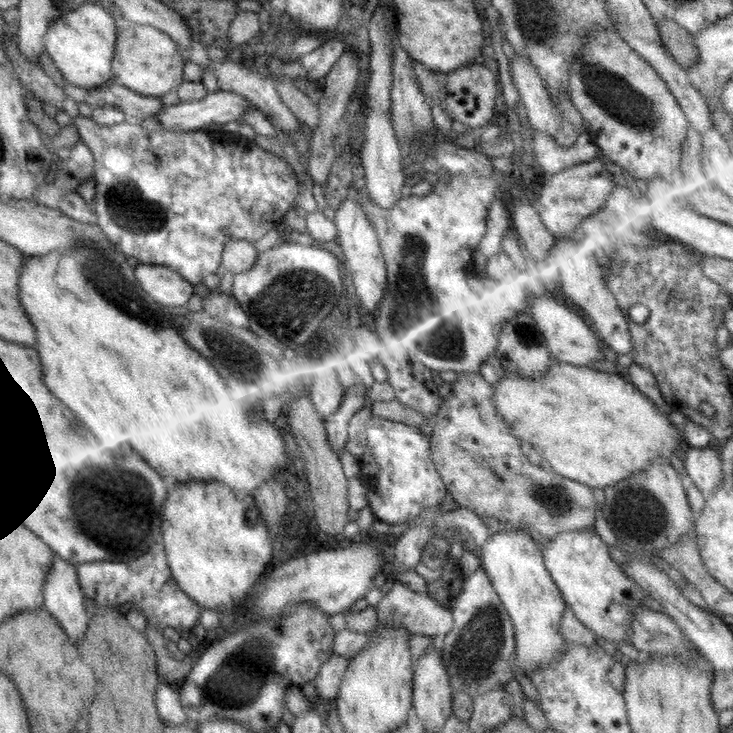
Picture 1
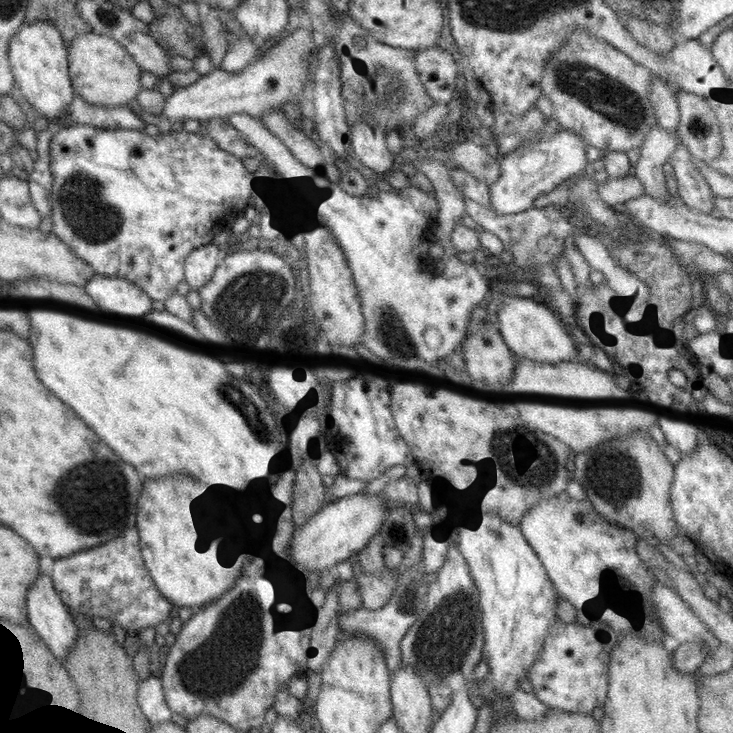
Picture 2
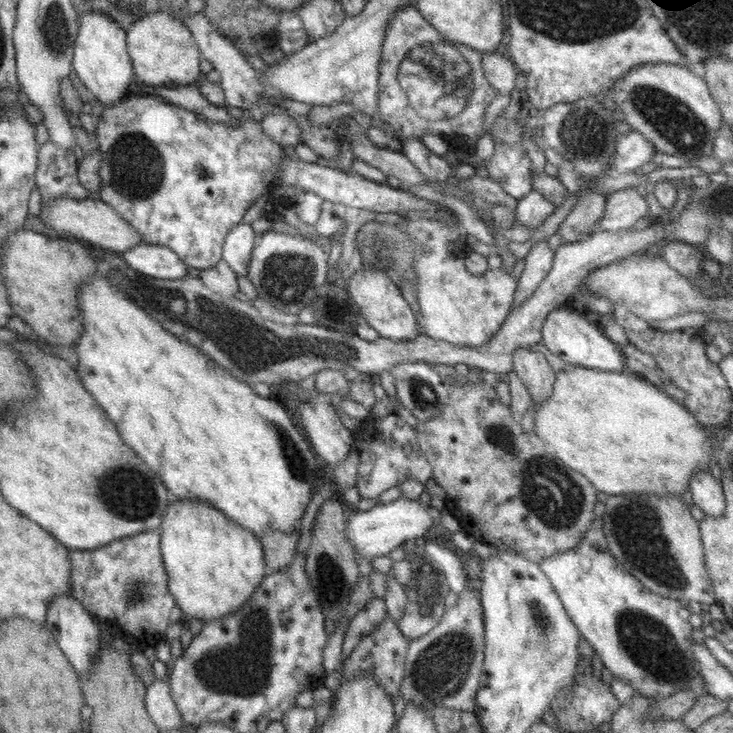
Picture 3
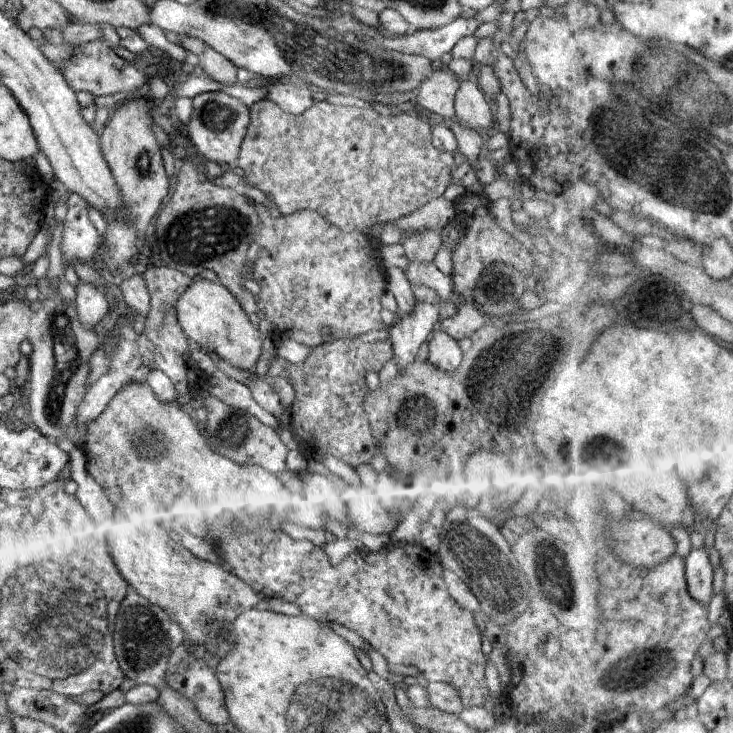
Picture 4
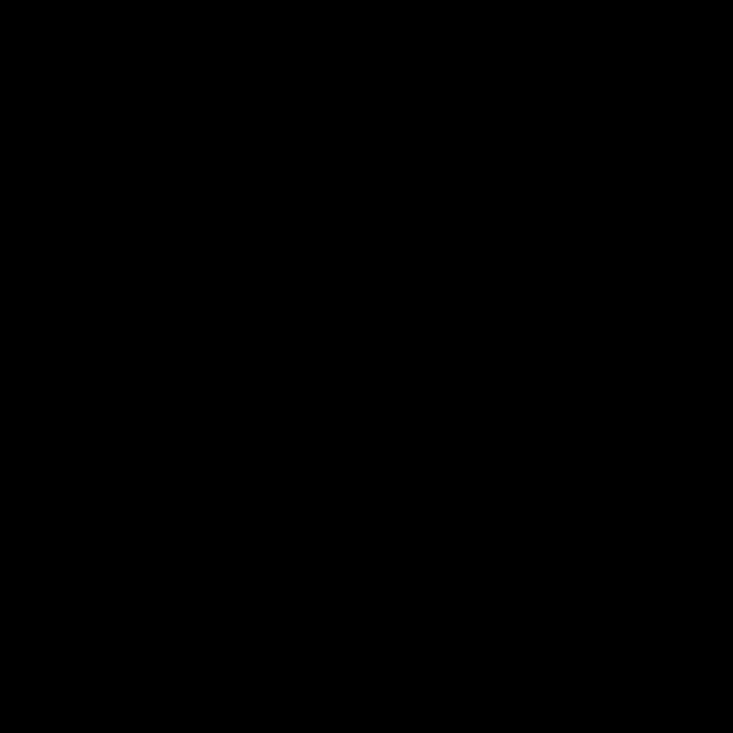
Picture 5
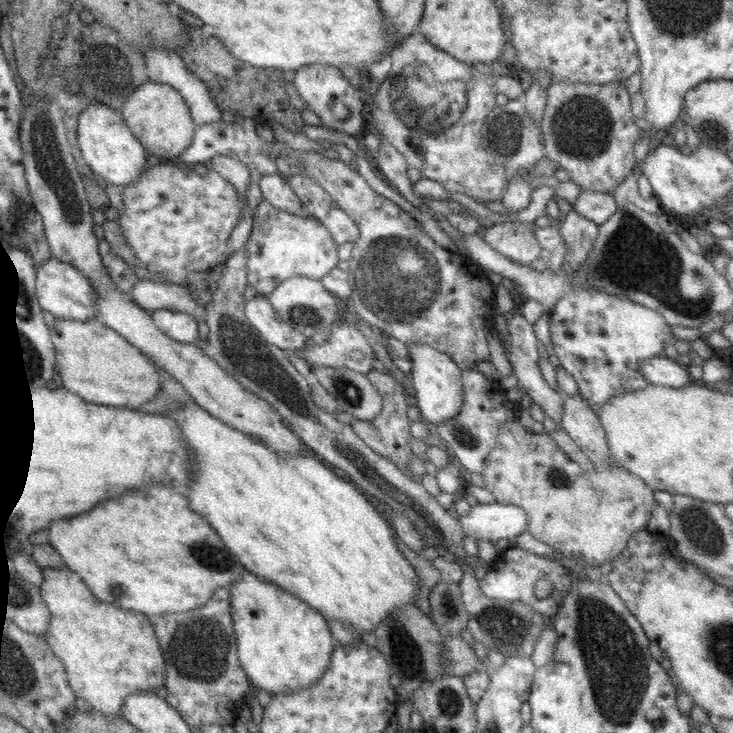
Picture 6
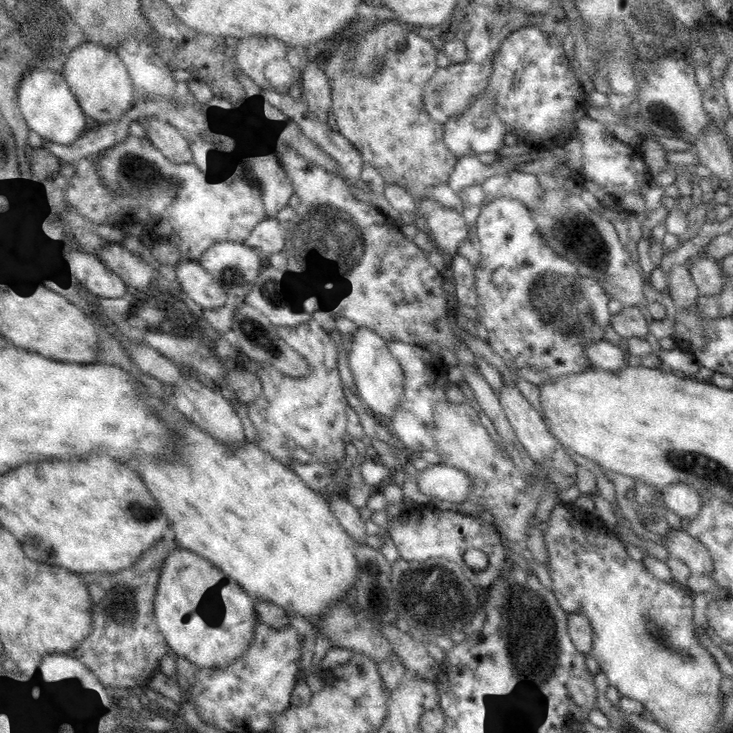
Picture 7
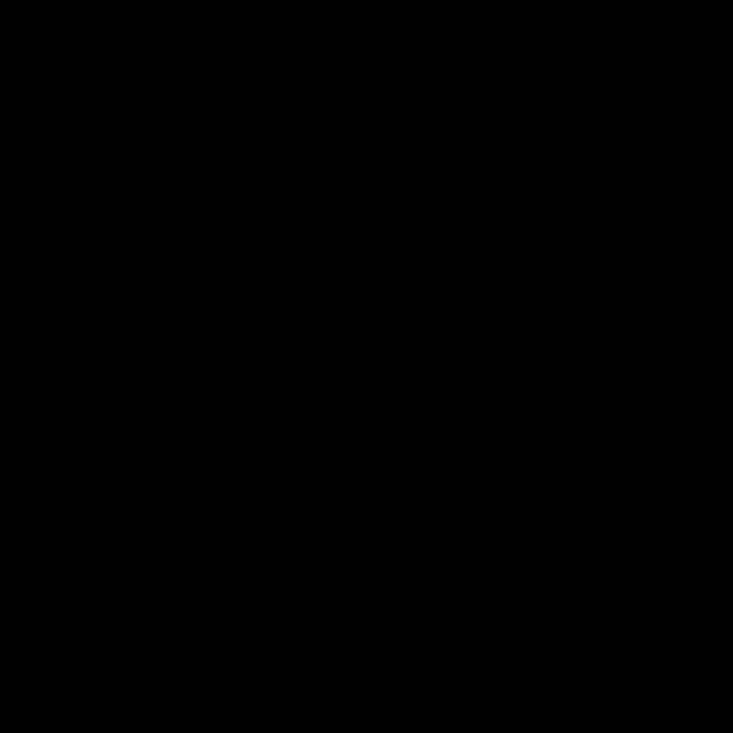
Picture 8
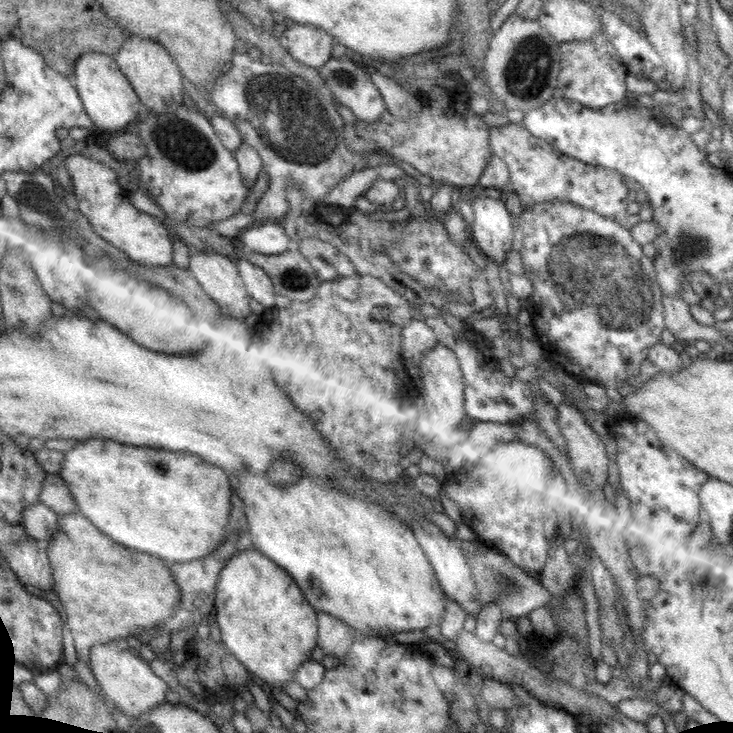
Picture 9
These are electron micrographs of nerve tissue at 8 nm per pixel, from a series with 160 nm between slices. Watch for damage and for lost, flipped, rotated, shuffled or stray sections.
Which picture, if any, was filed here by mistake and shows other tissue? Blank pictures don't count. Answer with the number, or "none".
4

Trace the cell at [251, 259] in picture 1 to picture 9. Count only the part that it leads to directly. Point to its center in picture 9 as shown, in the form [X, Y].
[256, 283]

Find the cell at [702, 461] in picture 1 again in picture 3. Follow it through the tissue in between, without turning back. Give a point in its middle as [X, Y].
[707, 494]

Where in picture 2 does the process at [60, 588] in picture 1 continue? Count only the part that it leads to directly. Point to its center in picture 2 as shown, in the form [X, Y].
[44, 610]

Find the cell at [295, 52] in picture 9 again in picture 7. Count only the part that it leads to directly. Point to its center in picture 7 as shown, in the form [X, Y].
[253, 55]

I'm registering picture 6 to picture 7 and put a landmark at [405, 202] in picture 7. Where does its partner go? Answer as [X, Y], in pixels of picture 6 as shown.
[473, 238]

